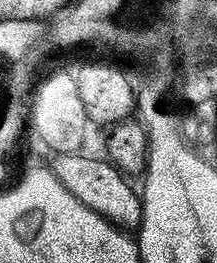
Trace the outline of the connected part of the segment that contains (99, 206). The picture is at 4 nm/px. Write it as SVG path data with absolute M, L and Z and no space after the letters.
M84 151L61 153L51 158L53 161L50 162L50 168L62 187L66 187L66 191L73 193L83 205L96 213L103 213L107 221L118 223L125 231L135 230L142 215L141 194L132 190L132 185L128 182L131 180L111 161L100 157L87 157Z

